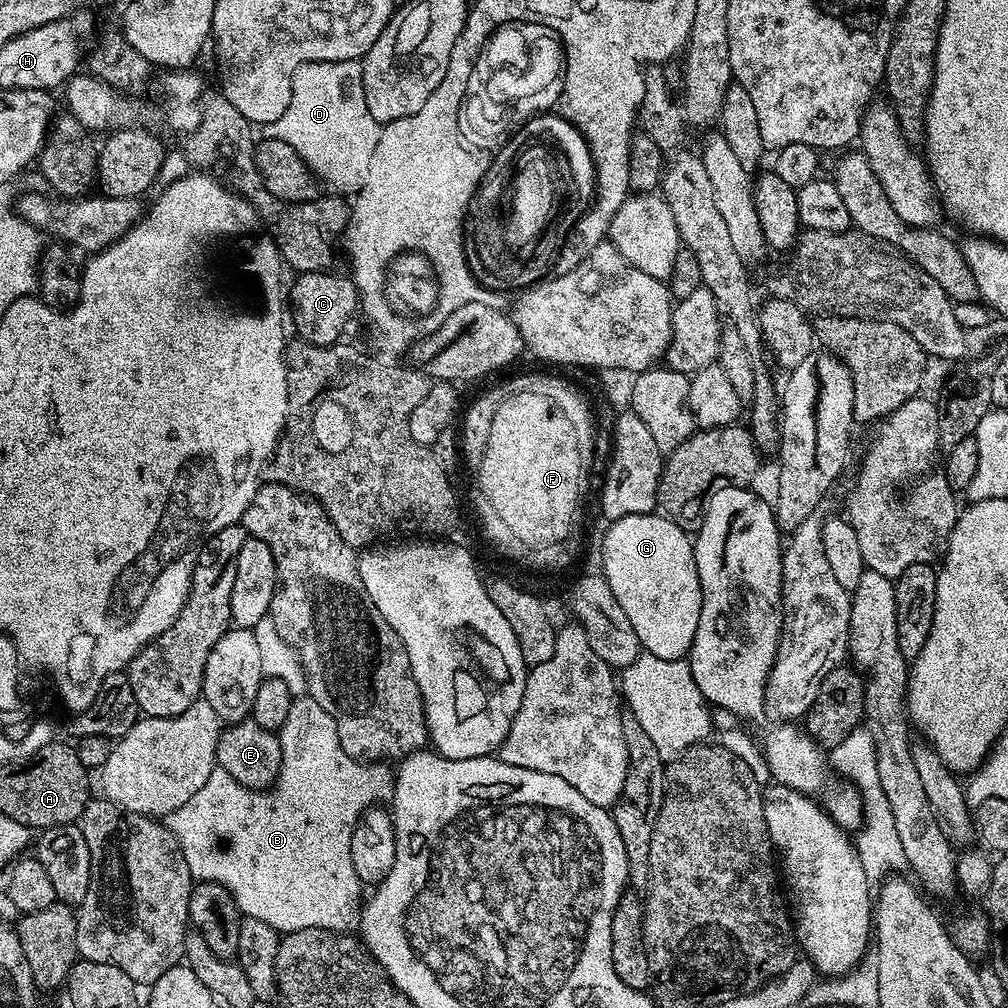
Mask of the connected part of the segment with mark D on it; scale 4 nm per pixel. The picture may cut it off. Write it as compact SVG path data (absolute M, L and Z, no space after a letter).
M360 60L303 64L292 76L290 106L286 106L286 114L266 128L271 139L292 146L317 181L336 194L360 191L370 171L374 146L378 146L382 125L370 110L366 110L363 73Z

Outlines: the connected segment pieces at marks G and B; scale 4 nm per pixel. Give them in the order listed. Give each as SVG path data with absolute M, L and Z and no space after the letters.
M651 512L630 514L626 518L611 521L607 526L609 528L600 540L600 564L604 567L602 575L608 581L610 590L614 590L618 606L626 610L626 618L630 618L630 626L634 626L634 634L638 634L641 649L647 655L658 658L685 659L692 651L698 618L702 614L702 586L696 569L694 544L689 533L667 516Z
M307 694L297 695L293 699L290 714L286 714L286 722L280 727L278 735L282 758L280 773L276 775L275 784L267 790L247 788L238 783L230 774L226 774L226 770L217 766L212 769L212 773L206 778L202 788L190 798L190 802L178 806L178 810L167 814L167 828L172 831L174 838L180 844L182 854L186 858L186 866L190 866L193 881L218 882L224 886L245 917L266 922L266 926L270 926L275 932L281 934L306 930L307 928L325 928L331 932L347 933L357 927L362 907L362 895L360 896L362 885L354 870L354 862L350 858L350 838L354 834L357 822L364 814L364 809L375 801L372 799L384 787L386 787L385 789L389 787L390 772L383 768L385 766L383 763L372 762L365 766L361 761L350 758L350 754L346 754L346 750L342 750L334 718L330 718L330 714L326 714L326 710L322 710L322 706L318 706L318 702L314 702L314 698Z

